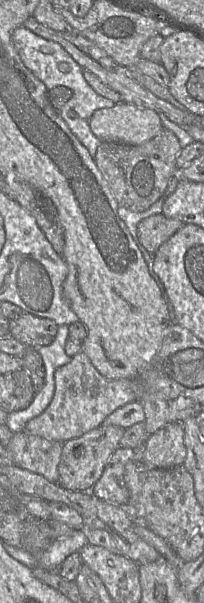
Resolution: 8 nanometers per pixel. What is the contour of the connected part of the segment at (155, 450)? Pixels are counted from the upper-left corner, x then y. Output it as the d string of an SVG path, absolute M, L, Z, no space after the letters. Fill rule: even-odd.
M167 423L144 443L143 464L147 468L169 469L180 466L186 458L182 423Z

